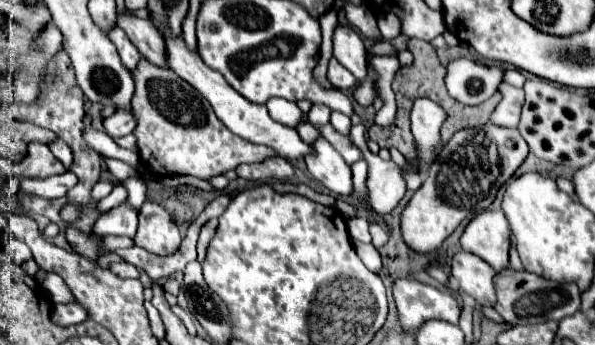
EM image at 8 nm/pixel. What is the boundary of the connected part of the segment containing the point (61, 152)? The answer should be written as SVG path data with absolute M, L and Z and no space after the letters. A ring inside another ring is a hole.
M55 139L49 147L51 147L53 155L55 155L63 165L65 165L65 169L69 169L69 167L71 167L71 149L65 145L65 141Z

